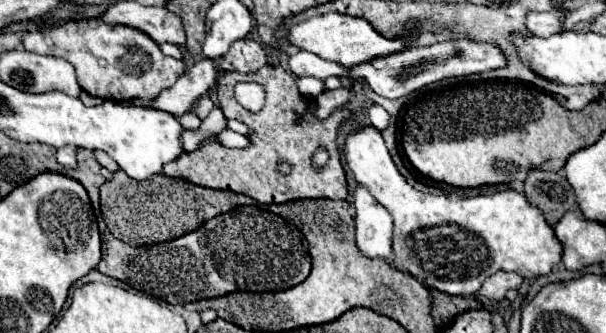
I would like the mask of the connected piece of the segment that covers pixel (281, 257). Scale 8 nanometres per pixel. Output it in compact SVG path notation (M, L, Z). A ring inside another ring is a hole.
M239 206L227 214L215 216L209 222L205 222L199 230L185 234L177 240L153 244L153 246L141 246L133 248L117 238L111 236L109 228L103 224L99 216L99 230L103 238L103 256L97 266L101 274L107 274L111 278L117 278L135 290L143 290L149 296L155 296L159 300L165 300L169 304L187 304L197 302L203 298L215 298L225 296L229 292L279 292L287 290L291 286L301 284L309 272L311 272L311 258L303 242L303 234L293 226L291 222L283 220L281 216L257 208L257 206Z

